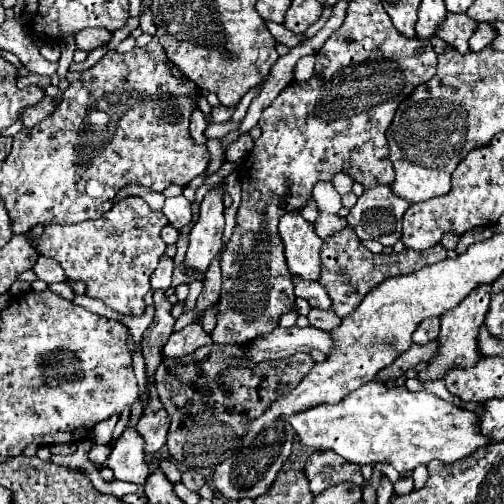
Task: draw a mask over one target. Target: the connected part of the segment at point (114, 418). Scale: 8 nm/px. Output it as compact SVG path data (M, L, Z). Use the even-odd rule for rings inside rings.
M115 412L114 414L112 414L112 416L110 416L110 418L96 424L96 426L92 428L91 437L94 443L103 444L103 445L109 444L114 427L117 421L119 420L119 417L120 417L120 413Z

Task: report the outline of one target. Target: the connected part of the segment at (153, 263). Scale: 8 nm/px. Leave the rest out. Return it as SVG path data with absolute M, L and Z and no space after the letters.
M126 198L124 202L116 202L112 210L108 210L100 220L86 220L80 224L50 224L44 228L44 234L36 242L38 254L56 260L68 280L80 280L86 284L86 294L90 298L98 298L110 308L122 312L140 316L146 308L144 294L150 290L150 276L158 266L160 256L166 252L166 242L160 238L160 230L168 224L166 216L162 212L150 210L148 204L142 198Z

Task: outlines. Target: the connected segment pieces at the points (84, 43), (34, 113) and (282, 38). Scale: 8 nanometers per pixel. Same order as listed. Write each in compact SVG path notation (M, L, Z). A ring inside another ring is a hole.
M84 28L82 32L76 34L76 44L80 50L90 52L90 50L110 42L110 38L112 38L112 34L106 32L104 28Z
M44 96L42 102L38 102L38 104L30 106L30 108L26 108L26 112L22 112L20 120L22 120L24 128L32 128L34 124L38 124L38 122L44 120L46 116L50 116L50 112L54 112L54 110L56 110L56 102L54 102L54 98Z
M266 22L266 25L276 40L287 45L289 48L294 48L300 43L301 37L288 30L283 24Z

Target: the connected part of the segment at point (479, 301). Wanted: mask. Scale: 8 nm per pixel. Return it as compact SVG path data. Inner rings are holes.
M482 286L482 288L476 288L474 292L470 292L470 296L466 296L460 302L460 306L456 306L454 310L446 312L440 318L442 326L440 326L440 334L438 334L438 340L436 340L438 352L436 352L434 358L428 360L426 370L418 372L420 382L444 380L446 372L450 368L468 368L468 366L474 366L482 358L482 354L478 352L478 332L480 332L480 326L484 324L488 306L490 306L490 286Z

